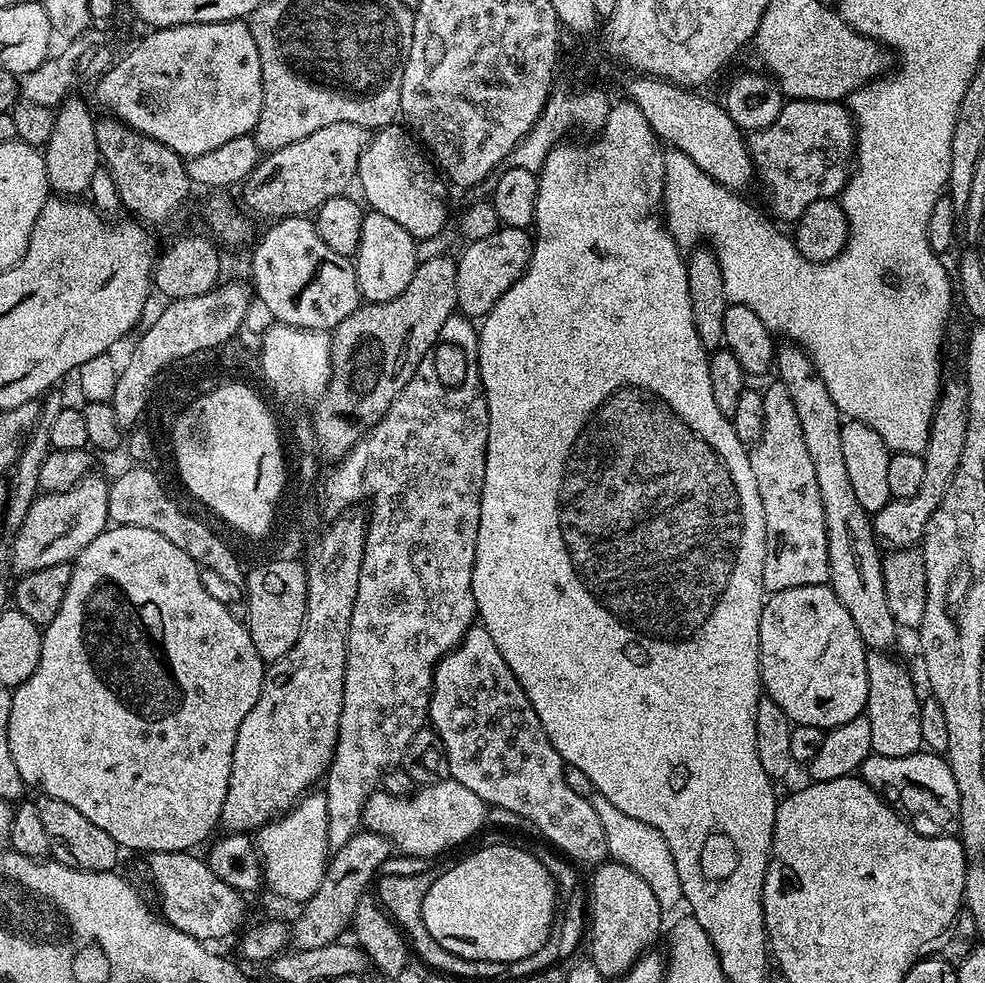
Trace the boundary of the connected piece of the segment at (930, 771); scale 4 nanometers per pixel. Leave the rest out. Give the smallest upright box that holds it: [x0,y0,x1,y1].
[858,750,960,836]

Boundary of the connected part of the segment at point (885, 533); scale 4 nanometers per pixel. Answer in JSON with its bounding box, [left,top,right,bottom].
[872,378,968,549]

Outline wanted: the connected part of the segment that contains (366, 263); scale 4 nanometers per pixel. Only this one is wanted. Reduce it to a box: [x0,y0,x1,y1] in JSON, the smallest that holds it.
[354,211,418,303]

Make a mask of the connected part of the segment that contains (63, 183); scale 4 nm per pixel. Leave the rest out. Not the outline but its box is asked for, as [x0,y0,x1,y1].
[42,98,102,198]

